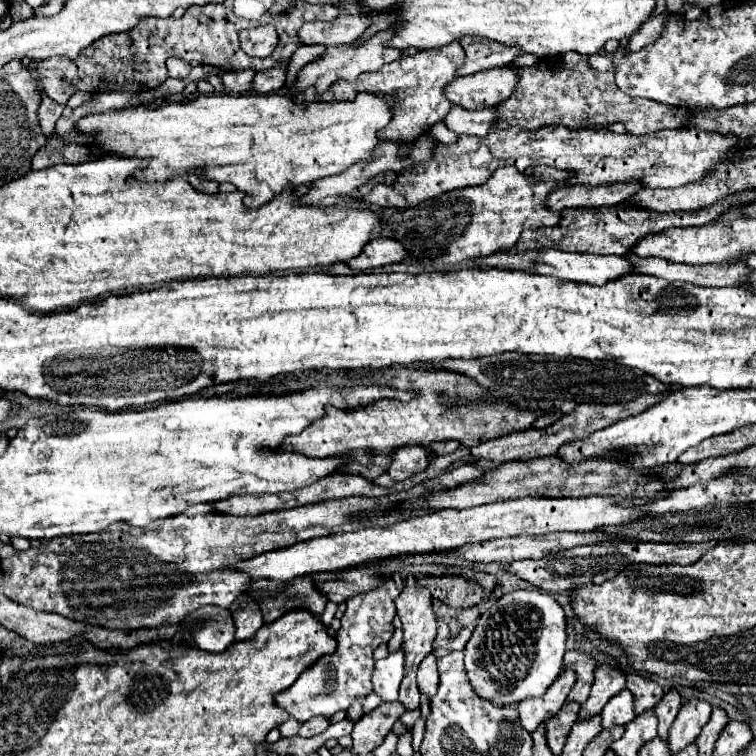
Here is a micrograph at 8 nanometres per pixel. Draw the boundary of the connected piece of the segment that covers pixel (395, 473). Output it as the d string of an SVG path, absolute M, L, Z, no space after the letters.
M402 446L392 454L392 462L388 466L388 474L392 480L406 480L416 472L422 472L428 466L428 450L422 446Z

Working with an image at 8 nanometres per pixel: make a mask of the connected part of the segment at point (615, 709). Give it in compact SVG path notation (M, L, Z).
M622 690L602 710L602 726L604 728L610 728L614 724L628 724L634 718L636 718L634 696L630 690Z

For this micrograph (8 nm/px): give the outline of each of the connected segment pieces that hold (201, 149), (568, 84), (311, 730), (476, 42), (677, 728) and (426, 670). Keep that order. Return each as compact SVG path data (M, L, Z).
M358 92L354 100L346 100L346 102L310 102L308 106L304 106L302 102L292 100L290 96L282 96L282 94L270 94L270 96L262 96L262 94L242 94L242 96L230 96L230 94L208 94L208 96L198 96L194 102L186 102L186 104L166 104L160 108L130 108L130 110L118 110L118 112L104 112L104 114L92 114L86 116L78 122L78 130L82 132L92 132L94 134L94 144L100 146L106 152L114 152L120 156L140 156L140 158L152 158L150 166L144 170L136 172L138 180L150 180L150 182L162 182L168 180L172 176L182 176L188 172L202 172L204 178L218 178L218 182L232 182L238 190L246 192L246 206L248 208L258 208L266 202L270 202L276 192L282 192L282 188L286 184L294 184L294 186L302 186L308 184L312 180L324 178L324 176L334 176L338 172L344 172L346 168L350 168L350 164L356 164L360 160L372 160L374 156L374 148L378 144L378 130L382 130L390 120L392 120L392 106L394 100L398 98L398 94L372 94L372 92Z
M578 52L540 58L536 66L516 70L520 74L518 86L508 100L498 104L496 126L500 128L520 126L524 130L534 130L548 124L562 124L572 130L606 130L610 124L622 122L630 134L652 134L662 128L684 128L692 120L692 112L686 108L670 108L666 104L654 104L654 100L634 100L618 92L614 72L592 70L586 64L586 56Z
M314 718L314 720L308 720L302 724L298 736L304 736L304 738L310 738L310 736L316 736L316 734L322 734L326 728L330 726L330 720L328 718Z
M462 36L460 44L466 52L466 64L462 66L462 74L474 74L486 68L496 68L510 64L516 56L524 54L518 46L504 46L494 40L484 40L480 36Z
M690 698L682 708L678 718L674 720L674 724L670 726L670 736L668 736L668 746L670 752L678 752L684 746L692 744L698 734L700 728L706 724L706 720L710 718L712 706L706 700L700 698Z
M428 654L420 666L418 666L418 688L422 694L426 694L428 698L434 696L436 688L438 688L438 670L436 670L436 656Z

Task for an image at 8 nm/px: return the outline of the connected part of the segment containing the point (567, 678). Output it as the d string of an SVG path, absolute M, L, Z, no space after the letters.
M566 668L542 696L522 700L518 704L522 726L528 732L534 732L534 728L538 728L542 722L546 722L550 716L554 716L562 708L572 686L574 686L574 670L570 672L570 668Z

